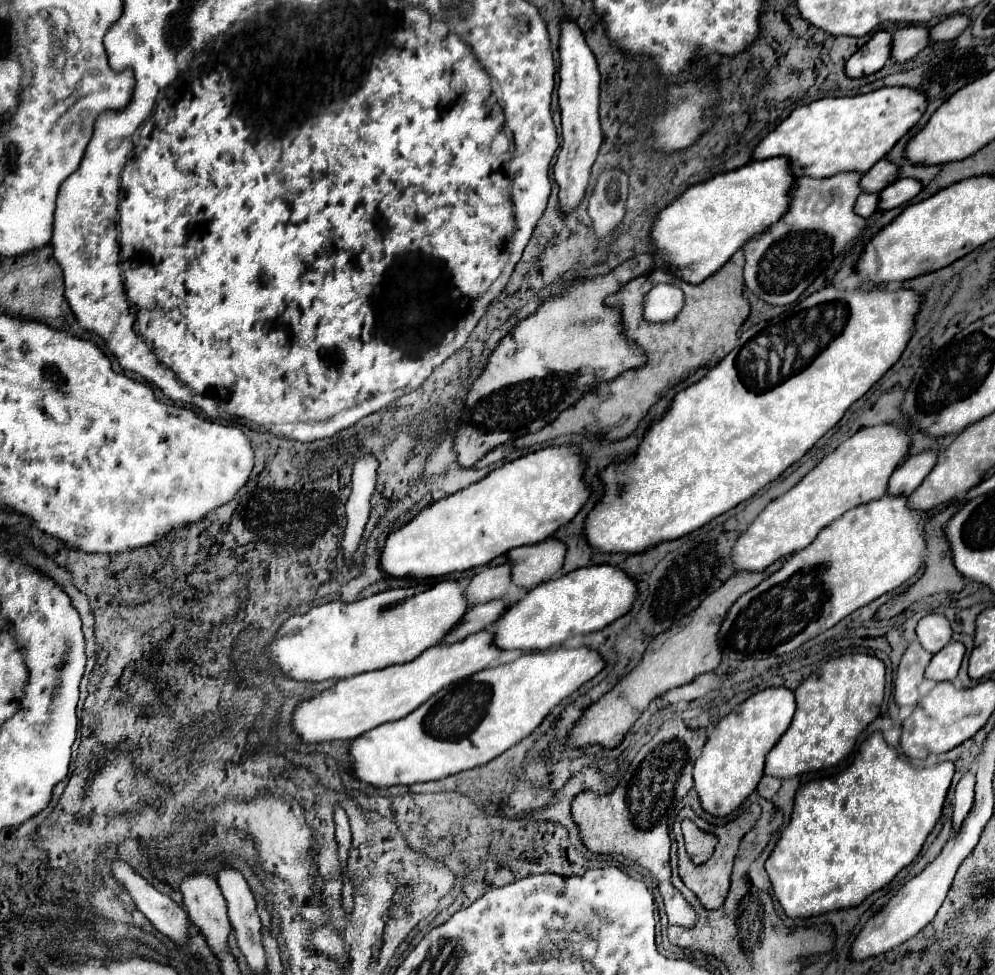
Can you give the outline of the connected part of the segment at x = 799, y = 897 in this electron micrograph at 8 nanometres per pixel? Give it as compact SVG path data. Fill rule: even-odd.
M874 732L860 744L846 770L830 778L816 778L802 784L800 792L796 792L792 820L782 830L766 860L766 872L784 912L790 918L808 918L820 912L858 906L866 896L886 886L920 852L926 836L942 814L952 776L952 762L916 768L910 760L902 758L896 748L888 746L880 732Z

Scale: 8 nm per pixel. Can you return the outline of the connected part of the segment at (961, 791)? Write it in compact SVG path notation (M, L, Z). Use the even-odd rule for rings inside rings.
M966 772L962 776L962 780L956 786L956 798L954 798L954 814L952 814L952 832L956 832L964 818L968 816L972 804L974 804L974 784L976 784L976 776L974 772Z

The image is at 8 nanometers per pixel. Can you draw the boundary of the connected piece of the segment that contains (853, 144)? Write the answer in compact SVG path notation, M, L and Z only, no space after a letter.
M906 86L880 88L860 96L822 98L796 108L786 120L782 120L778 128L756 146L754 158L788 156L794 164L794 176L798 178L826 178L848 170L864 174L918 124L926 106L926 96Z

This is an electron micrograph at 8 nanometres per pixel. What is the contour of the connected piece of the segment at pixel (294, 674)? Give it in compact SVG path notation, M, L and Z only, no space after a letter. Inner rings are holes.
M442 580L424 592L418 592L418 588L398 588L352 604L328 602L310 608L304 616L288 618L266 652L294 680L350 678L414 660L430 646L440 644L466 610L466 594L456 580Z

